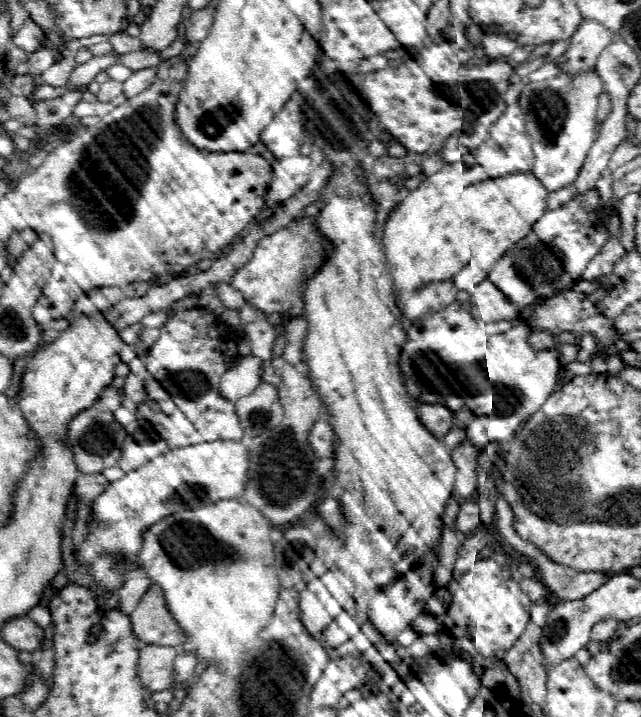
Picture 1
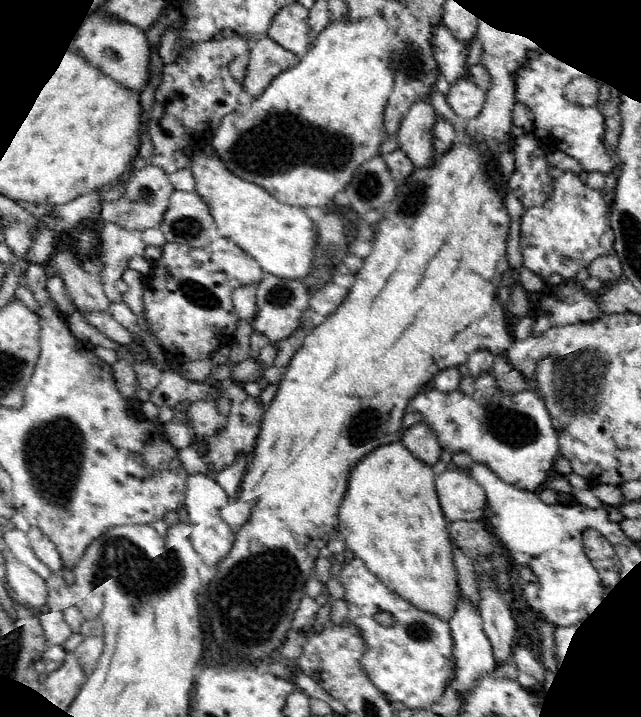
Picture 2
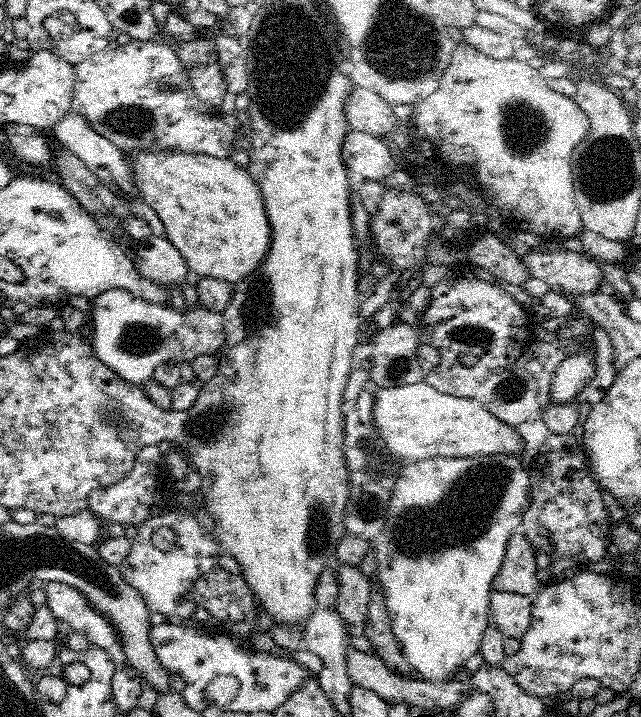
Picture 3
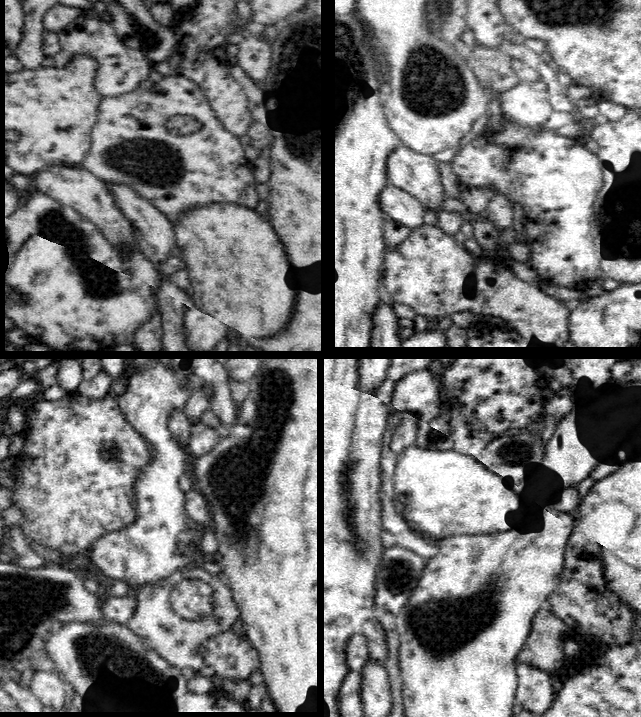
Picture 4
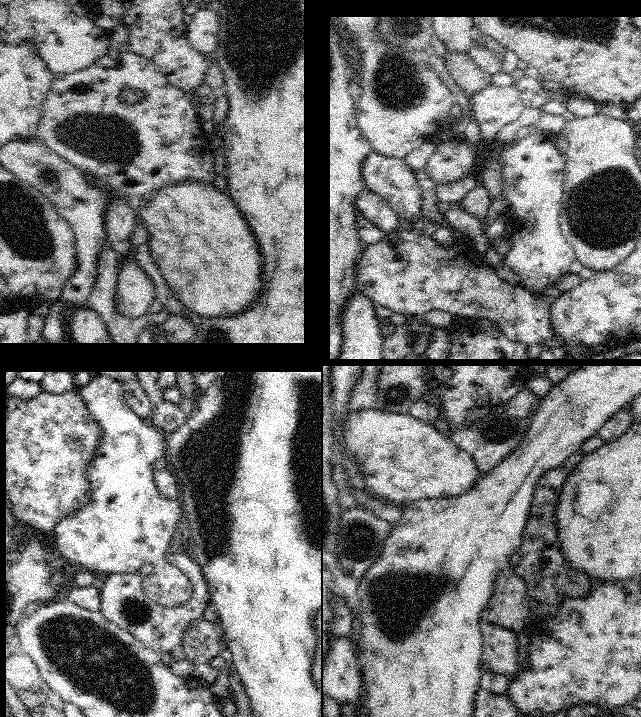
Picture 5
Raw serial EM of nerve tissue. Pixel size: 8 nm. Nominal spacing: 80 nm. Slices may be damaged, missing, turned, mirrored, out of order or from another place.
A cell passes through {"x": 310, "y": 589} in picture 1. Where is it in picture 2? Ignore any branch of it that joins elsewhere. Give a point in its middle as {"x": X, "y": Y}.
{"x": 414, "y": 135}

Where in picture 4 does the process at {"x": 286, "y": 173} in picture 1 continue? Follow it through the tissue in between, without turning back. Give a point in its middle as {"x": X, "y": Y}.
{"x": 401, "y": 206}

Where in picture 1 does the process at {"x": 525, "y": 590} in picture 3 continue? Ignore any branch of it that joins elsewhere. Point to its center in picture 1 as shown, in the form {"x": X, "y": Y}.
{"x": 150, "y": 623}

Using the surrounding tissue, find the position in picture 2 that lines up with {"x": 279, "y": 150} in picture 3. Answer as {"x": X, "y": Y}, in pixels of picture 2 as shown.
{"x": 303, "y": 534}

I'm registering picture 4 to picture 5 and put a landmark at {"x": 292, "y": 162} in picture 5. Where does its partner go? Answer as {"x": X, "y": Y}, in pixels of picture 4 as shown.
{"x": 347, "y": 192}

